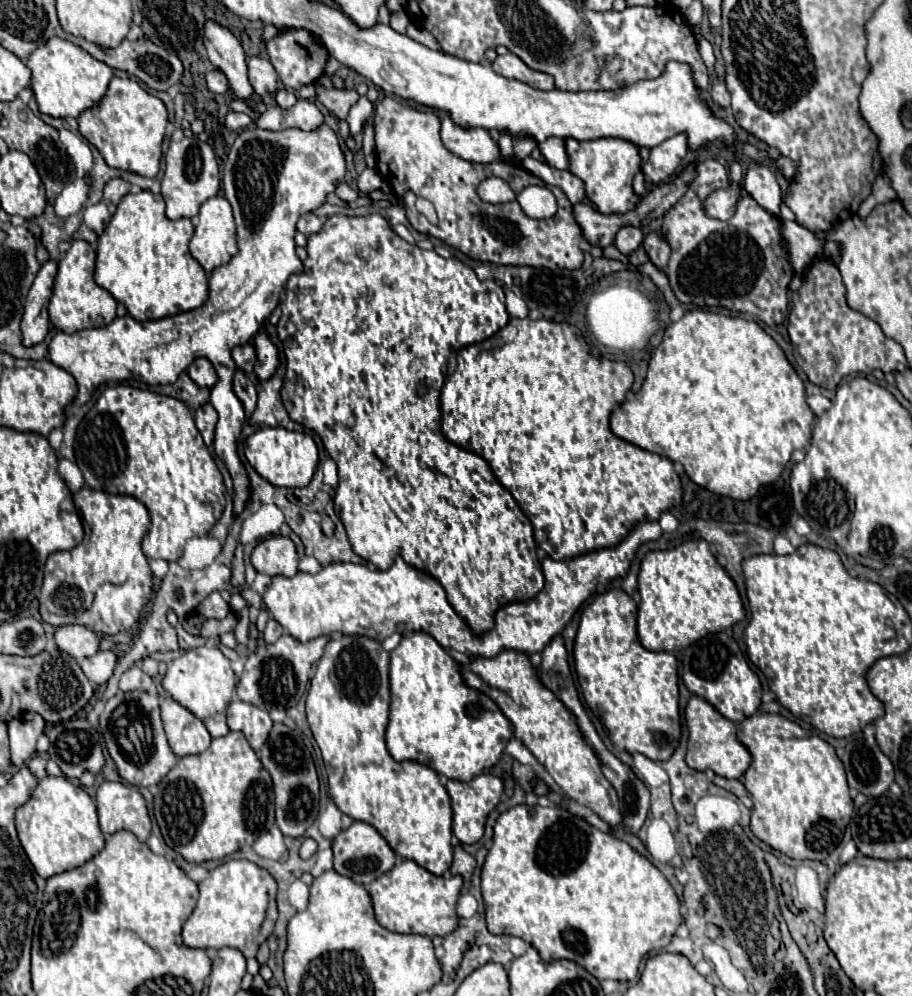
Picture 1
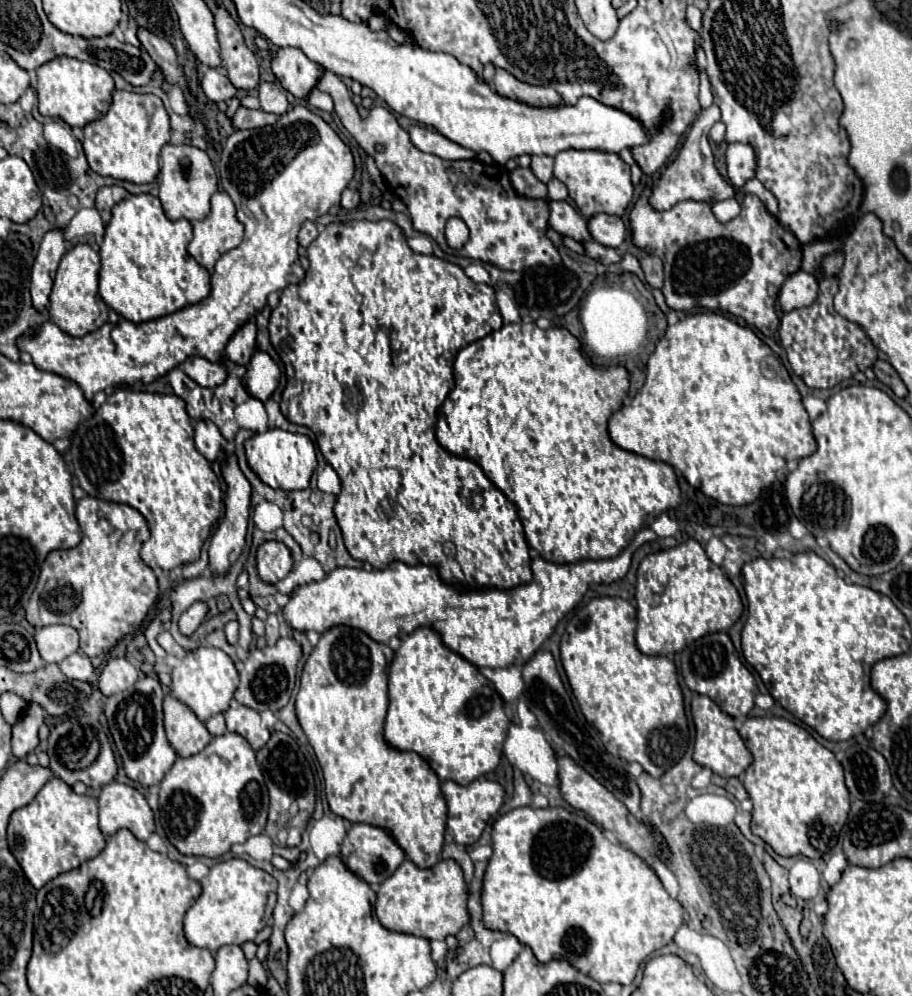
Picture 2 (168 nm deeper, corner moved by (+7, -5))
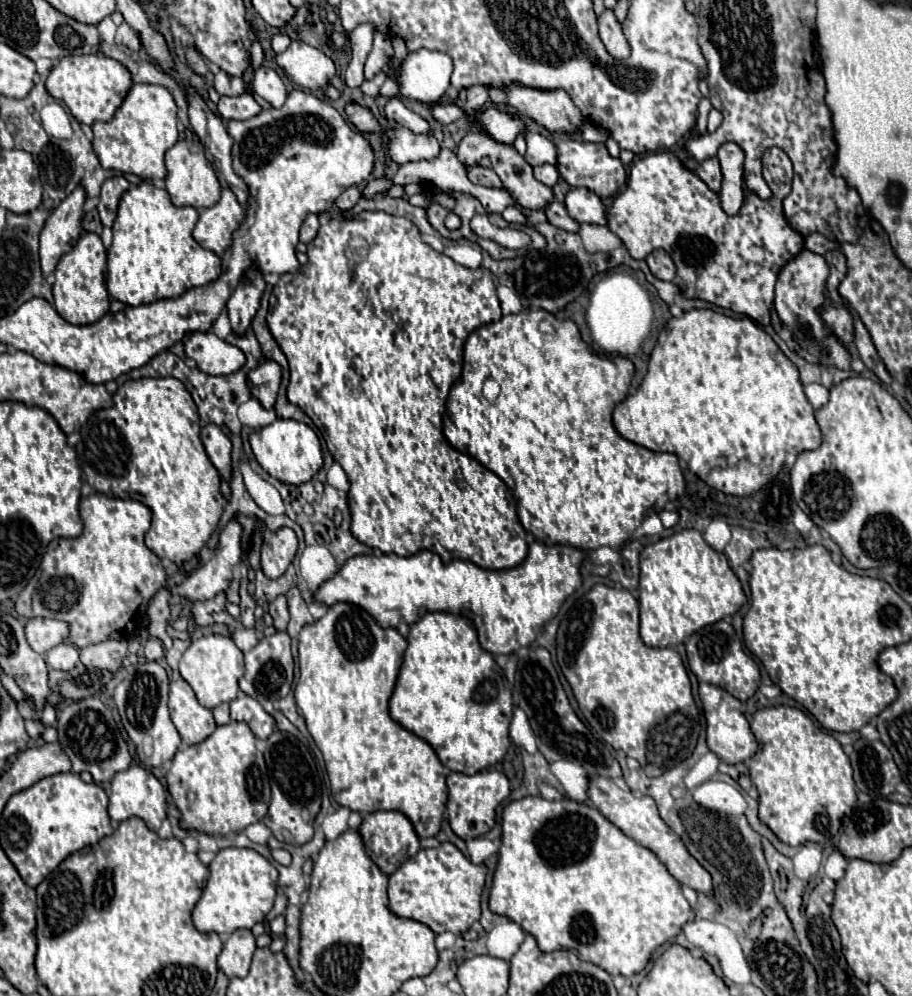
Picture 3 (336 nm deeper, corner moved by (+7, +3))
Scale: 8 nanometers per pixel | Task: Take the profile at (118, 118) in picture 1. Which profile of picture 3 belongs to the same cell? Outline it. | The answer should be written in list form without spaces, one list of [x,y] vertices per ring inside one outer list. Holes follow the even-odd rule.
[[[133,85],[113,121],[93,123],[93,133],[93,149],[103,169],[133,173],[141,179],[163,179],[167,175],[165,151],[179,137],[175,99],[161,85]]]

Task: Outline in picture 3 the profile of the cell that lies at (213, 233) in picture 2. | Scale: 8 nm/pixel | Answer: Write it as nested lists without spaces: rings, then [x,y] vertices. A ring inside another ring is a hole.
[[[223,189],[221,199],[199,213],[199,221],[193,229],[195,241],[211,249],[217,255],[223,255],[231,243],[233,243],[233,233],[235,229],[245,221],[245,211],[237,203],[235,195],[231,189]]]

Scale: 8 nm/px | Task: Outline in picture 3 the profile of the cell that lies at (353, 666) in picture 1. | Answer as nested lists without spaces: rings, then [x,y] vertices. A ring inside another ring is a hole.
[[[335,603],[327,613],[301,629],[299,635],[299,669],[301,677],[295,687],[295,701],[305,717],[307,729],[323,753],[327,773],[331,779],[333,799],[351,811],[401,811],[405,813],[421,839],[435,837],[447,803],[447,785],[443,765],[433,747],[415,733],[401,727],[389,715],[389,697],[393,693],[403,653],[407,649],[405,637],[393,627],[379,627],[377,621],[353,603]]]

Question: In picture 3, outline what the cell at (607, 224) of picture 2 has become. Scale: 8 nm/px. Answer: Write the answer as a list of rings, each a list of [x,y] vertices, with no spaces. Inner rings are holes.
[[[573,187],[565,193],[565,209],[577,223],[597,223],[607,225],[605,205],[601,199],[583,187]]]

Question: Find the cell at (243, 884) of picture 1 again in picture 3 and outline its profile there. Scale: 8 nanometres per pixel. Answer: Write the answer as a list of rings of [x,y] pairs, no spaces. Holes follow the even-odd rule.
[[[221,849],[209,865],[211,877],[193,909],[193,923],[199,931],[213,931],[229,937],[237,929],[251,929],[271,911],[277,887],[277,869],[255,849]]]

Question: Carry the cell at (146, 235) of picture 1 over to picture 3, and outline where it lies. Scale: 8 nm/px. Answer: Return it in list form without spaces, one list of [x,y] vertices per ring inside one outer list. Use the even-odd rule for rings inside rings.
[[[143,181],[141,185],[129,189],[121,201],[117,219],[113,223],[113,245],[107,253],[107,291],[111,297],[125,305],[145,305],[155,303],[159,299],[171,299],[179,297],[191,287],[207,285],[215,281],[221,273],[221,259],[219,255],[211,253],[209,249],[203,249],[193,239],[193,227],[199,219],[199,213],[195,207],[175,207],[169,199],[169,193],[165,189],[153,187],[149,181]]]

